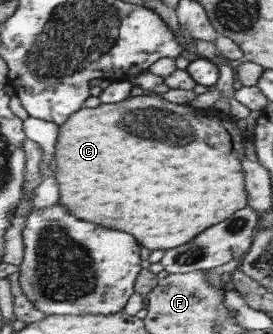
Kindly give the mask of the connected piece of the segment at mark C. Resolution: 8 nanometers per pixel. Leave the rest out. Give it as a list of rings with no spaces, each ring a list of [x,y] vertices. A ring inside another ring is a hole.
[[[137,95],[129,97],[124,102],[115,104],[100,103],[94,108],[83,108],[78,113],[73,114],[65,124],[60,126],[59,138],[55,146],[58,161],[58,180],[61,190],[61,199],[59,203],[67,206],[73,214],[79,214],[79,218],[87,218],[87,222],[99,222],[103,226],[111,226],[117,230],[127,230],[129,234],[135,234],[135,238],[139,238],[142,246],[149,250],[169,250],[177,248],[191,242],[196,236],[202,234],[207,228],[215,227],[228,220],[235,212],[244,210],[249,205],[250,194],[246,190],[246,170],[243,164],[247,156],[245,156],[245,146],[243,142],[250,138],[247,134],[243,134],[243,129],[231,120],[228,115],[221,114],[214,108],[197,109],[191,105],[175,104],[169,102],[162,95]]]

